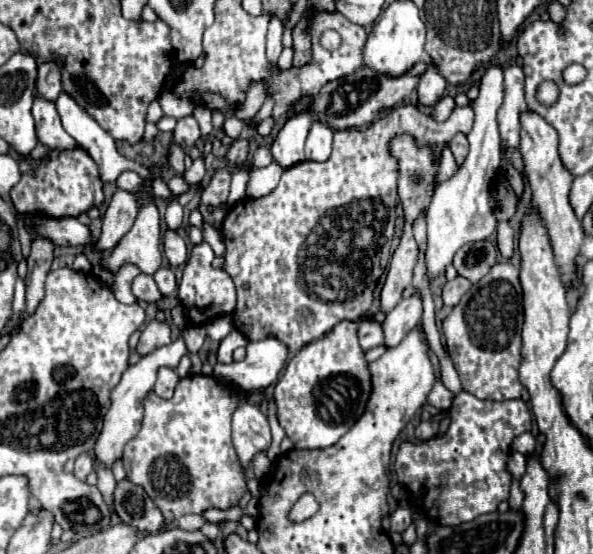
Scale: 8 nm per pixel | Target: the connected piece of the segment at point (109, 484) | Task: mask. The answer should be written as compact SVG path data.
M95 460L95 472L97 472L97 476L99 476L99 490L101 490L101 494L103 494L103 500L109 504L109 508L113 510L113 490L115 490L115 478L113 478L113 472L105 466L105 464L101 464L101 462L97 462Z

